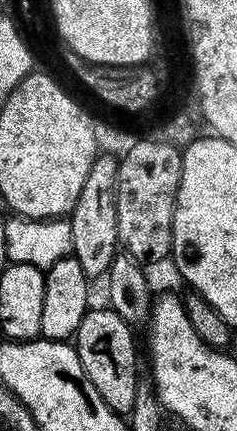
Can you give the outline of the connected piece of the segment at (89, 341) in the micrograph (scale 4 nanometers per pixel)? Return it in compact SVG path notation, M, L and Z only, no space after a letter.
M93 307L83 315L83 323L79 323L79 331L75 338L75 348L79 355L79 363L83 363L83 371L87 371L87 379L91 379L95 391L99 391L99 399L103 399L103 403L107 403L111 411L129 415L139 405L137 341L133 338L134 326L124 321L112 307L104 308Z

